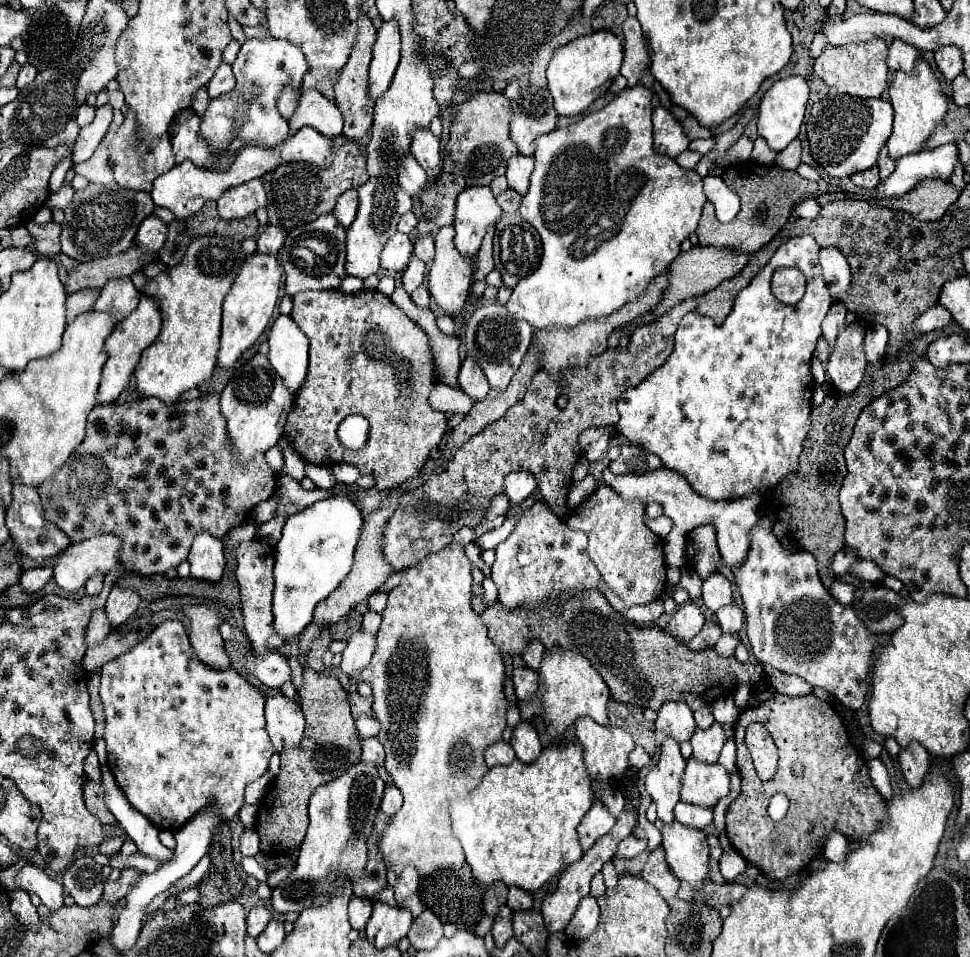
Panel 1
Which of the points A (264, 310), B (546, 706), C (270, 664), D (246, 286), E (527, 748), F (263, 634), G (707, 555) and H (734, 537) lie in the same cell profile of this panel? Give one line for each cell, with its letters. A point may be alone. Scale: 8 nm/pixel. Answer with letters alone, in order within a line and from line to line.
A D
B
C
E
F
G
H

